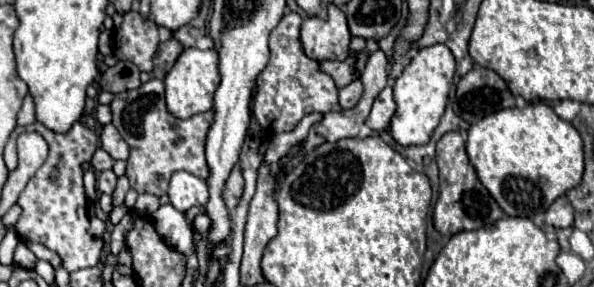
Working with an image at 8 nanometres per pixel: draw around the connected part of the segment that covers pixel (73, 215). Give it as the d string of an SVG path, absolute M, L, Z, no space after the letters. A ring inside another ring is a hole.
M40 123L28 127L16 127L16 135L20 131L34 131L40 133L48 143L48 159L36 171L36 175L28 181L26 189L22 191L18 205L22 207L22 215L16 223L18 235L36 243L46 245L48 249L56 251L62 259L66 271L76 271L82 267L94 267L104 255L104 241L102 237L90 235L90 221L88 221L88 199L82 185L82 169L80 165L90 161L94 151L98 149L98 135L84 123L76 123L66 135L54 133Z

